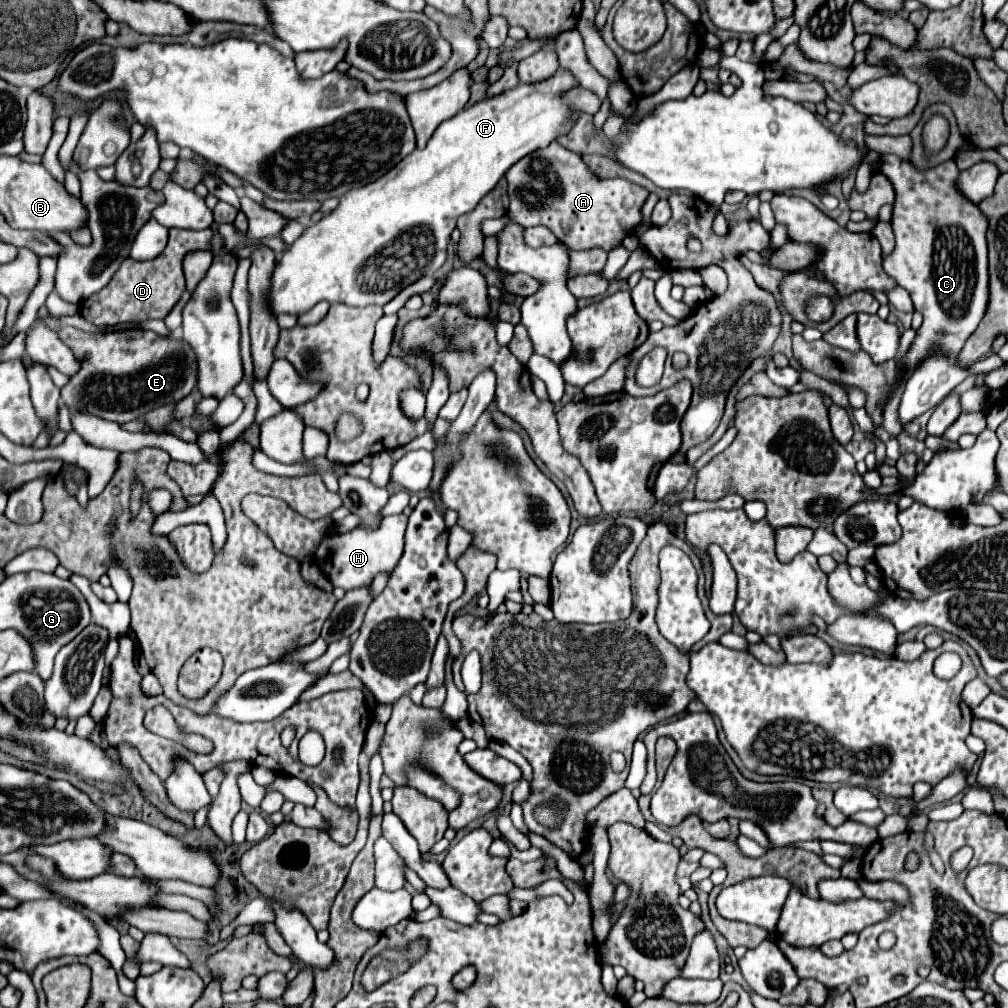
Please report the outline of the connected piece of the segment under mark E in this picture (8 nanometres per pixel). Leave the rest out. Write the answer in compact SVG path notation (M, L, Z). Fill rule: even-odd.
M62 327L58 337L82 363L80 373L76 373L76 377L72 377L62 389L60 399L70 407L70 411L86 411L122 425L156 407L174 405L196 389L196 353L184 339L160 337L154 331L144 329L86 333L76 327Z

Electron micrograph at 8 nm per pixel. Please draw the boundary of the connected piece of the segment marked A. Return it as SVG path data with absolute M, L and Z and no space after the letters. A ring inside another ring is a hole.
M556 141L512 165L506 179L510 197L508 217L520 227L548 227L574 251L600 247L608 253L620 247L622 239L634 235L634 229L640 225L642 205L650 195L648 189L626 179L596 177L580 155L568 151Z

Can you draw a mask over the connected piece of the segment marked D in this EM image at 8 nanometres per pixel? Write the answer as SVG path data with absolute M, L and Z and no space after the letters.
M170 229L170 239L166 249L152 261L132 261L126 259L112 281L80 305L80 315L94 325L118 325L118 323L142 323L146 319L164 319L184 293L184 273L182 261L192 251L210 251L212 231L186 231Z

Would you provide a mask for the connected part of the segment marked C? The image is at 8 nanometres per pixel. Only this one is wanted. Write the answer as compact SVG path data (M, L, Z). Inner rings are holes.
M882 155L880 171L892 181L896 189L894 213L892 213L892 229L896 235L896 247L890 255L884 257L884 271L904 289L910 291L912 303L916 311L922 311L924 321L916 331L916 339L912 341L908 353L898 361L898 369L904 373L914 371L926 357L932 353L942 353L950 361L958 365L958 355L966 343L966 339L976 331L988 309L988 247L986 247L986 229L988 217L982 215L978 205L966 199L958 189L958 167L950 159L938 167L932 167L924 173L912 169L912 163L900 159L898 155Z

